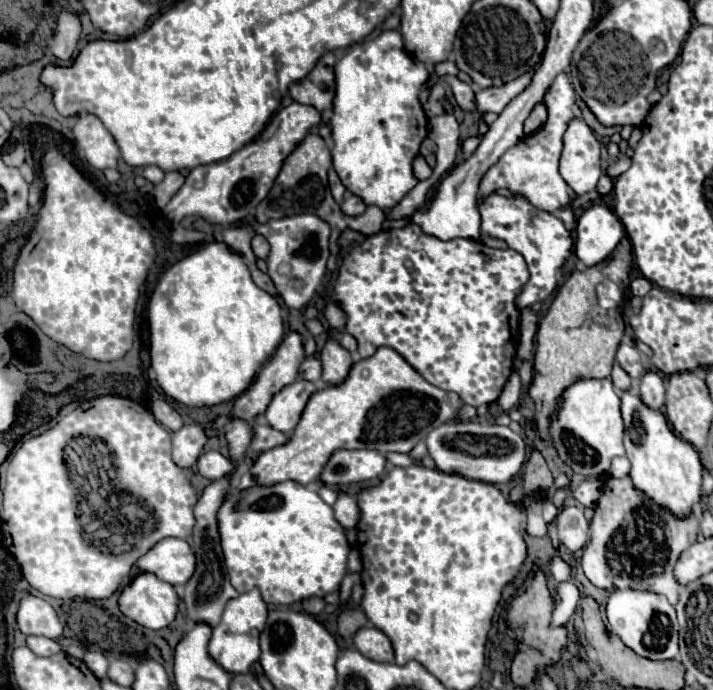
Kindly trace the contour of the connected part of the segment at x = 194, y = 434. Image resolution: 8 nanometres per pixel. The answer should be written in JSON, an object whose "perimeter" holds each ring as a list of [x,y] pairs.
{"perimeter":[[[202,423],[184,425],[172,433],[172,459],[180,467],[192,467],[208,441],[206,427]]]}

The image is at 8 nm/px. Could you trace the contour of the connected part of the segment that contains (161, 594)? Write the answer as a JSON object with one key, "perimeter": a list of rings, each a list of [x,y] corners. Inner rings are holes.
{"perimeter":[[[140,573],[120,593],[120,611],[148,629],[168,627],[178,613],[178,595],[174,585],[158,579],[154,573]]]}

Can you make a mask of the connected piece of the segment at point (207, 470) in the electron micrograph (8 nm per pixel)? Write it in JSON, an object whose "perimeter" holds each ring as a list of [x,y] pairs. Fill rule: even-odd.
{"perimeter":[[[206,451],[198,459],[198,471],[202,477],[216,481],[232,473],[232,463],[220,451]]]}

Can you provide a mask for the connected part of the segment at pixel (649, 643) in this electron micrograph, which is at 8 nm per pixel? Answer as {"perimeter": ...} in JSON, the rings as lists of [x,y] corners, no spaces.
{"perimeter":[[[616,589],[610,593],[606,615],[610,631],[618,635],[626,647],[646,659],[674,659],[678,657],[678,621],[676,611],[664,595],[636,589]]]}

